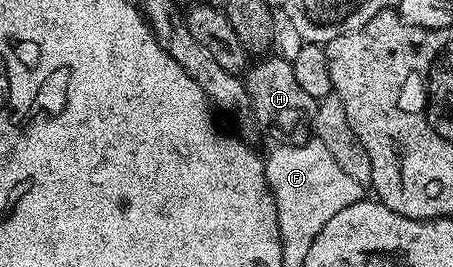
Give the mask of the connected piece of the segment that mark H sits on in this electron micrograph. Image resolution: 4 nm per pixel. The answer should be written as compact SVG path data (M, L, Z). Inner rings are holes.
M265 56L263 59L251 66L246 73L246 84L248 87L248 100L250 102L250 113L256 116L260 129L268 137L273 137L273 142L281 145L301 145L310 140L314 133L314 122L316 119L317 98L310 96L304 88L294 79L294 67L291 60L280 57Z

